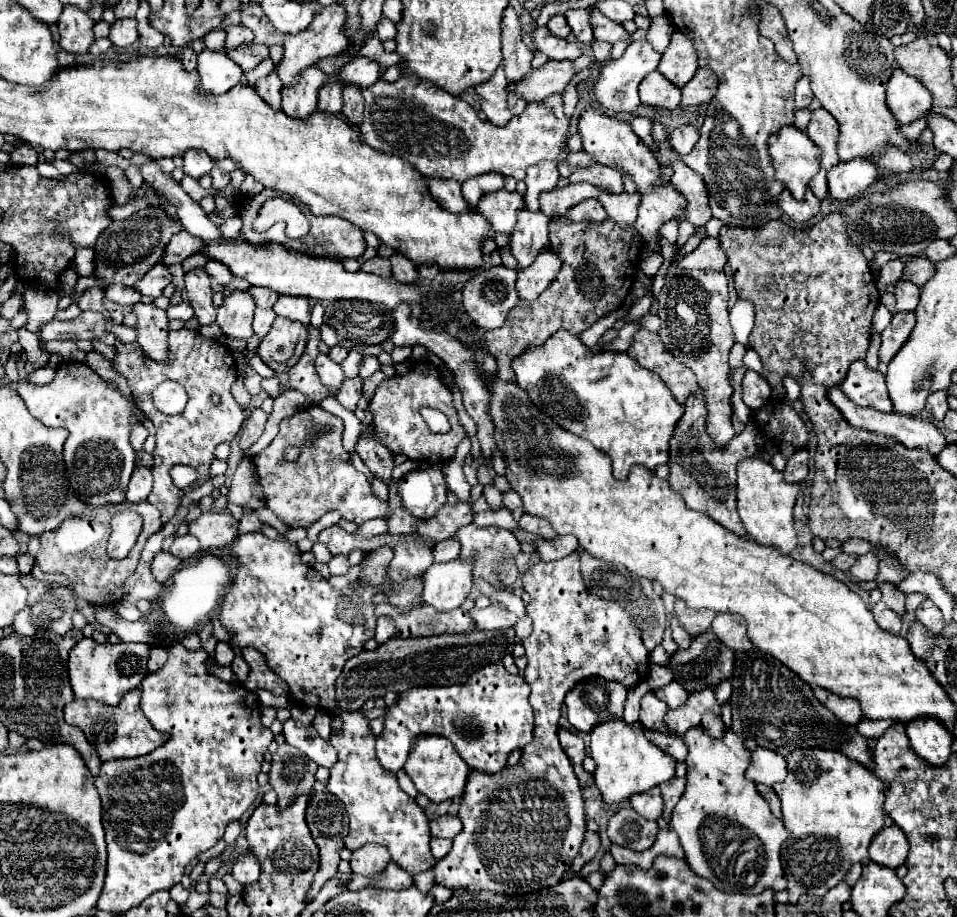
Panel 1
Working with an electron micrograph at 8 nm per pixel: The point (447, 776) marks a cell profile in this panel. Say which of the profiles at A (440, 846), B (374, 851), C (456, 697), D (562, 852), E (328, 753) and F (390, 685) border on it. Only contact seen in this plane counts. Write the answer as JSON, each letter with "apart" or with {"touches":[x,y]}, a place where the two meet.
{"A":"apart","B":"apart","C":{"touches":[444,738]},"D":{"touches":[465,782]},"E":"apart","F":"apart"}

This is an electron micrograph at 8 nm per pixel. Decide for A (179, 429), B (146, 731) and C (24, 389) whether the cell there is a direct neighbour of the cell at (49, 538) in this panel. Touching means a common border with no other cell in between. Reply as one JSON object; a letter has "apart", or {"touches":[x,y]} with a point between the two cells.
{"A":{"touches":[155,507]},"B":"apart","C":{"touches":[107,504]}}

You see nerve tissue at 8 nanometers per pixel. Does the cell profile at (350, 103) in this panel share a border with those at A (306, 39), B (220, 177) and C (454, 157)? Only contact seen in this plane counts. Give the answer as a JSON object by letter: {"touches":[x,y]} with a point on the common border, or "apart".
{"A":"apart","B":"apart","C":{"touches":[363,108]}}

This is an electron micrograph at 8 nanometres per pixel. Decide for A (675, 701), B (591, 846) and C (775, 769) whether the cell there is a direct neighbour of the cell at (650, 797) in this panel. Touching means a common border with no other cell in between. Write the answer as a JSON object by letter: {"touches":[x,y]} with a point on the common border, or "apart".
{"A":"apart","B":"apart","C":"apart"}

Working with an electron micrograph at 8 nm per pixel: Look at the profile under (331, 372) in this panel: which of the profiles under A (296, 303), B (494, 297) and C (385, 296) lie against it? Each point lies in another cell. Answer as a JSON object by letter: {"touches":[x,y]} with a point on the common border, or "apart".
{"A":"apart","B":"apart","C":"apart"}

